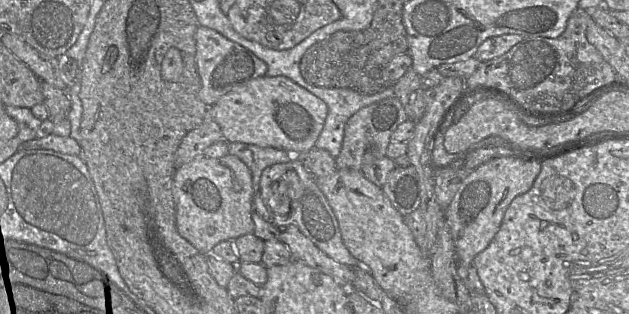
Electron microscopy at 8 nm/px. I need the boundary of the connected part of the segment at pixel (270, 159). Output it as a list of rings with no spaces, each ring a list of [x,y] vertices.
[[[243,142],[228,143],[229,153],[240,158],[250,169],[252,175],[253,194],[259,190],[261,174],[271,165],[287,163],[294,159],[294,154],[274,147],[260,147]]]

